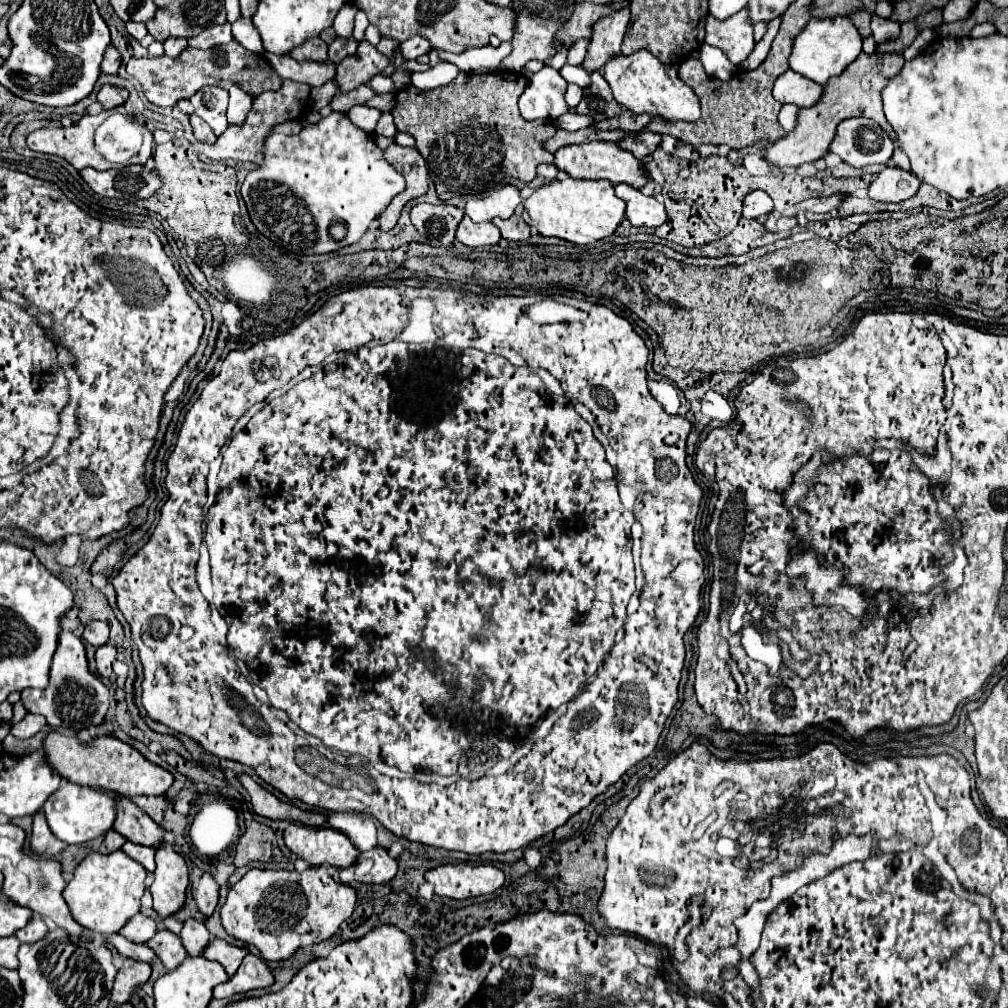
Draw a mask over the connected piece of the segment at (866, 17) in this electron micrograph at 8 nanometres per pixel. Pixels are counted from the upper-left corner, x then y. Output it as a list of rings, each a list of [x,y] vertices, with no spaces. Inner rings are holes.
[[[856,10],[852,14],[848,14],[848,18],[852,20],[852,24],[860,30],[862,36],[870,36],[870,12],[868,10]]]

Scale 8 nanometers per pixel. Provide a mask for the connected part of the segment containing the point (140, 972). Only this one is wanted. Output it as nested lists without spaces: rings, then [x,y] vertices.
[[[128,958],[114,978],[112,1000],[116,1004],[128,1002],[128,996],[134,992],[134,988],[138,984],[144,984],[148,978],[150,978],[150,964],[148,962],[136,962],[136,960]]]

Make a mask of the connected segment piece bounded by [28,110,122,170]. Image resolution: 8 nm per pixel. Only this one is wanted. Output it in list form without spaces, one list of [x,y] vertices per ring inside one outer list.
[[[104,110],[100,112],[98,116],[82,116],[80,122],[72,124],[70,128],[40,128],[40,130],[34,130],[28,134],[28,148],[30,150],[36,150],[36,152],[44,152],[44,154],[54,154],[54,156],[62,156],[66,158],[76,170],[82,170],[82,168],[96,168],[96,170],[108,170],[108,168],[122,168],[120,164],[112,164],[108,162],[94,146],[94,132],[96,128],[104,122],[104,118],[110,116],[110,110]]]

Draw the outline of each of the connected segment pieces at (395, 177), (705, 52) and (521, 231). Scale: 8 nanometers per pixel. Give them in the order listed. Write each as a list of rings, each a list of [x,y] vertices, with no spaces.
[[[332,112],[316,124],[308,124],[296,136],[270,134],[264,142],[264,162],[252,170],[242,184],[242,198],[246,202],[250,220],[260,234],[284,246],[294,254],[328,254],[342,246],[358,242],[368,230],[370,222],[402,192],[406,178],[384,158],[374,134],[356,128],[342,112]]]
[[[710,44],[700,46],[700,62],[704,64],[708,74],[720,80],[728,80],[736,72],[736,66],[726,58],[726,54]]]
[[[518,208],[518,212],[508,218],[508,220],[494,220],[494,224],[500,228],[502,238],[512,240],[512,242],[522,242],[530,238],[530,226],[522,220],[522,208]]]

